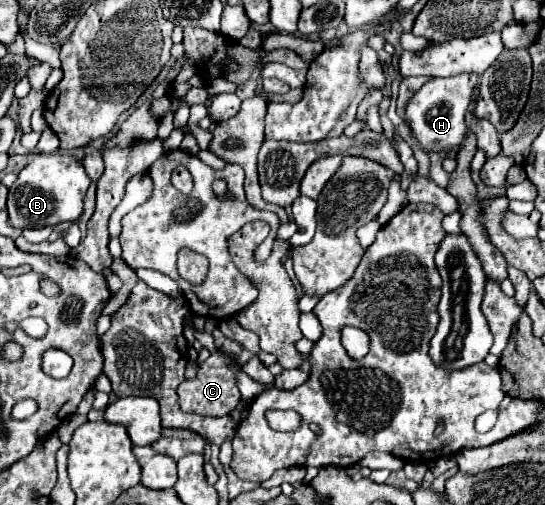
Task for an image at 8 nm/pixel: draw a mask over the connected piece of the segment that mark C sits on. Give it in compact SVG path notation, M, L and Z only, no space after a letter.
M216 351L204 363L200 363L198 375L190 381L182 381L178 387L180 407L190 411L190 413L208 415L208 417L230 415L238 407L238 403L242 401L238 385L236 385L236 369L240 369L240 363L235 357L236 355L230 355L224 351Z

